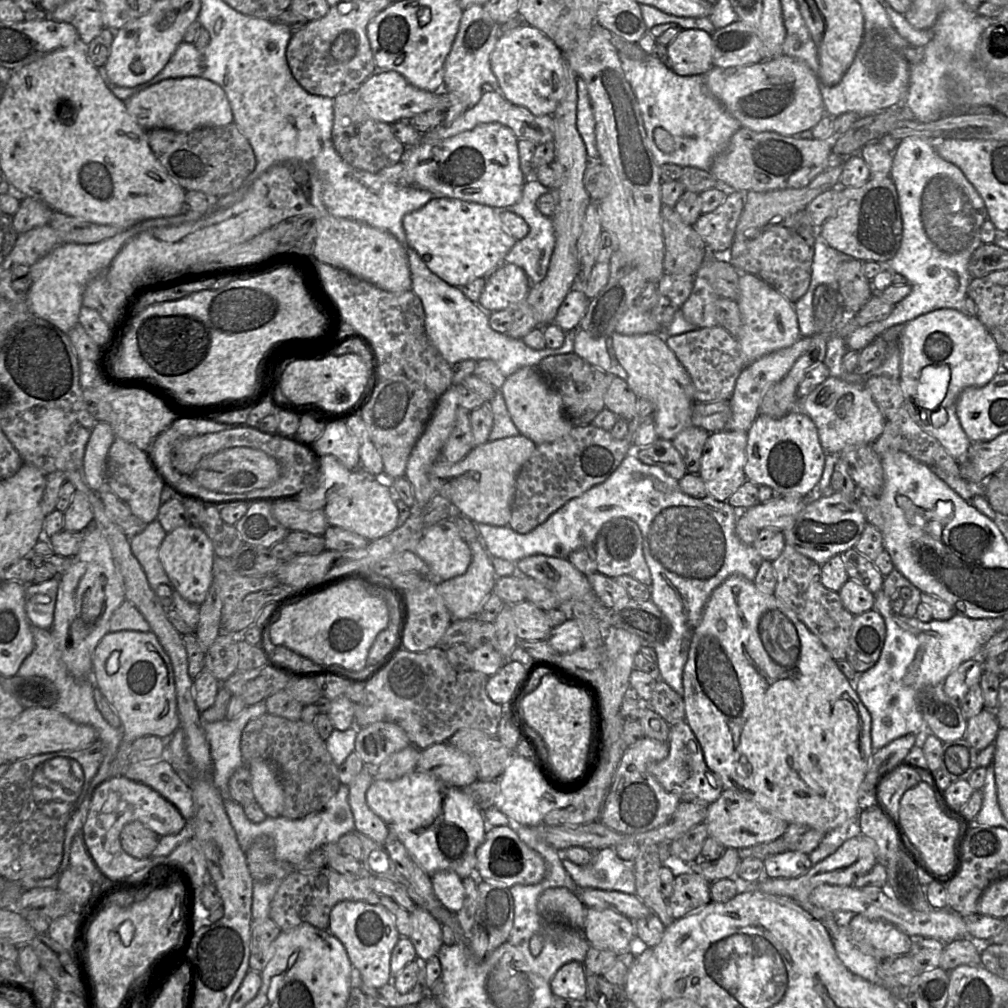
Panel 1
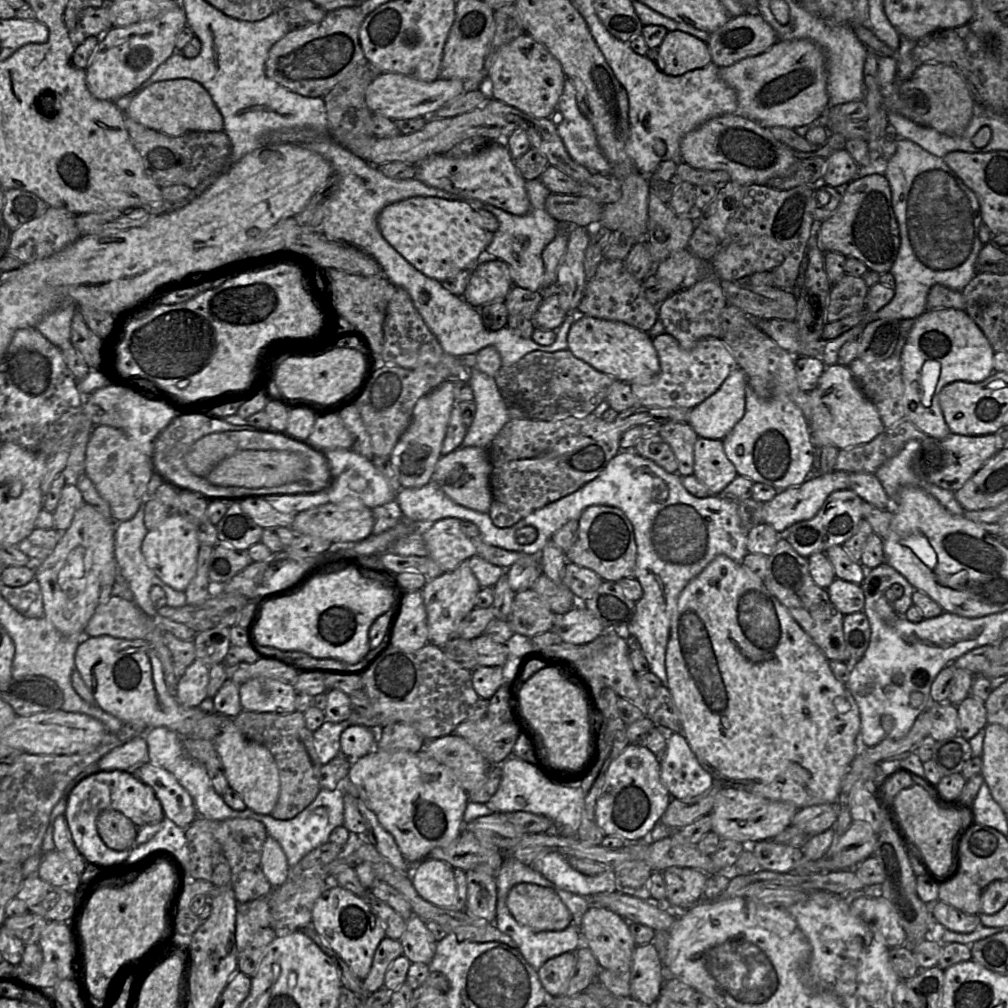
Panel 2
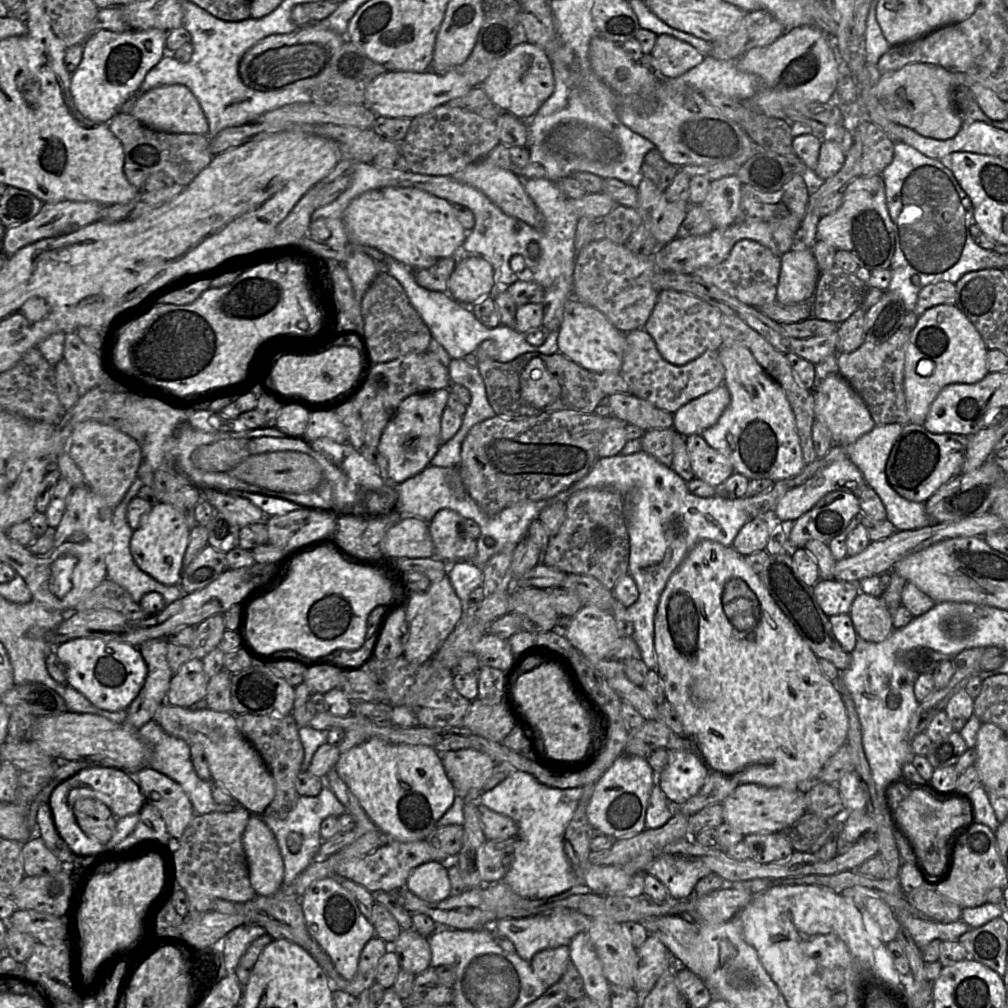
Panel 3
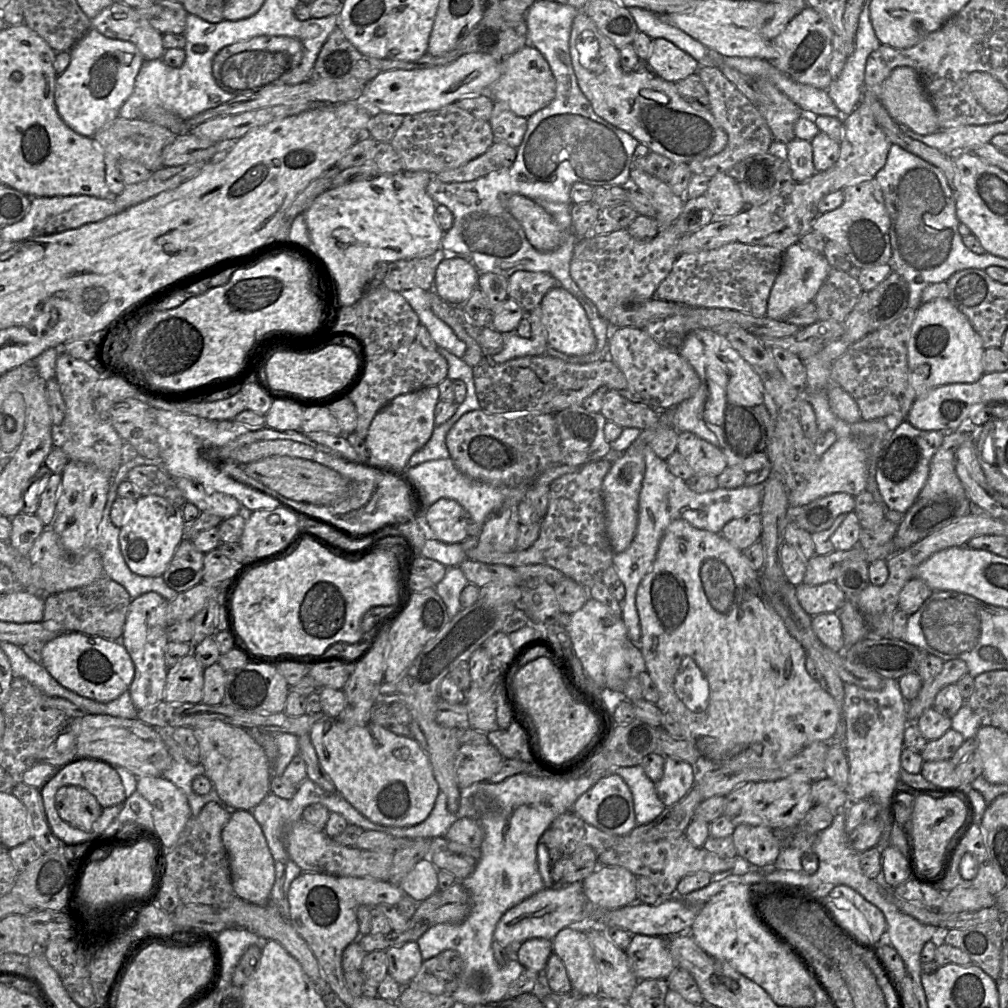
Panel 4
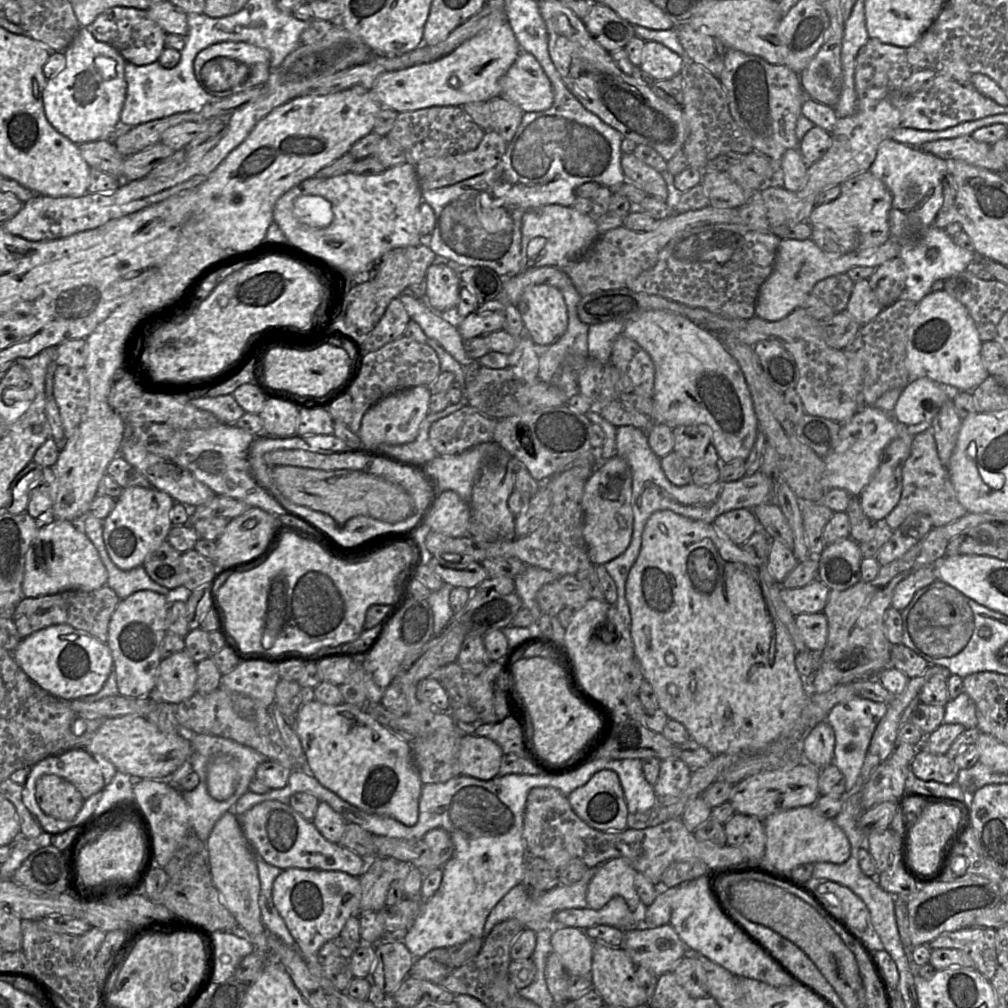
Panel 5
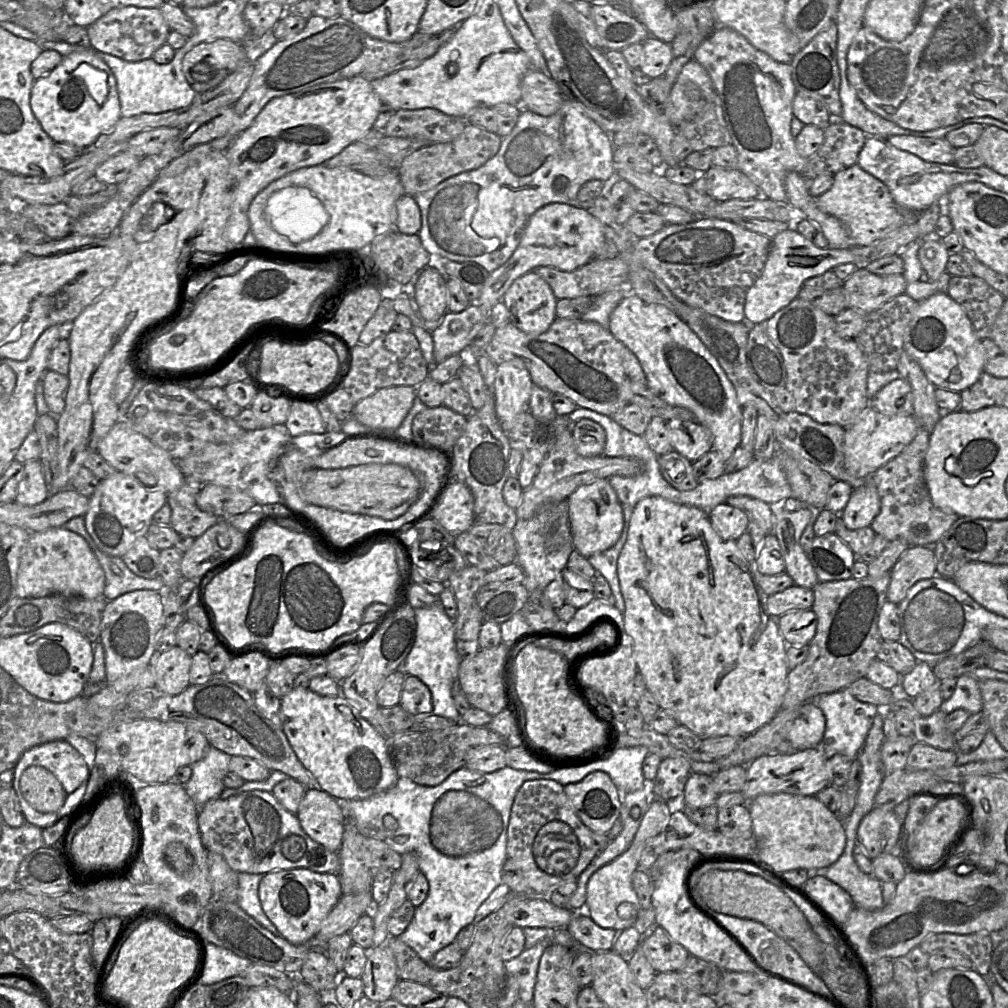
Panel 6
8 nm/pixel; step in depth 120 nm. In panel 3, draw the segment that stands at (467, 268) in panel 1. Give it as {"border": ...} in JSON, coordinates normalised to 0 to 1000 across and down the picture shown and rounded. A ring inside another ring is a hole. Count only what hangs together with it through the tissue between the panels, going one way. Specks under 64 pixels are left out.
{"border":[[[381,186],[364,189],[347,200],[340,218],[349,243],[370,245],[409,268],[426,266],[439,256],[448,255],[463,234],[447,200],[414,187]]]}

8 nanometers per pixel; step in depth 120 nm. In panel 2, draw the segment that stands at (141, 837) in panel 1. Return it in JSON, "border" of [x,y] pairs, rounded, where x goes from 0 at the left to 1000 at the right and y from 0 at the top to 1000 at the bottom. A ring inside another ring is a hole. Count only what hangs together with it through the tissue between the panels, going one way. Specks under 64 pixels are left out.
{"border":[[[104,804],[95,813],[96,825],[103,837],[114,844],[131,842],[137,820],[122,808]]]}

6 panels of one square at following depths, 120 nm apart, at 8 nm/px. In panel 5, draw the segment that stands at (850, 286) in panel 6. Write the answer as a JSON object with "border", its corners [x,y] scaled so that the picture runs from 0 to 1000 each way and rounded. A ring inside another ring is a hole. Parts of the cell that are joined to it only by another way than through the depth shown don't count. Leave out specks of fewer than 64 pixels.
{"border":[[[853,278],[847,281],[839,310],[853,323],[865,318],[877,306],[878,304],[869,295],[861,278]]]}

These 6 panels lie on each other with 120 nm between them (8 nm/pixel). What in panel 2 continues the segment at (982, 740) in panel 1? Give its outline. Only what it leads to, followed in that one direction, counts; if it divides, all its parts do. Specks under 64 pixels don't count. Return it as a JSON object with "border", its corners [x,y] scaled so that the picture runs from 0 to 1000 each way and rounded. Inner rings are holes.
{"border":[[[963,688],[949,699],[949,706],[951,729],[959,735],[980,718],[976,696]]]}

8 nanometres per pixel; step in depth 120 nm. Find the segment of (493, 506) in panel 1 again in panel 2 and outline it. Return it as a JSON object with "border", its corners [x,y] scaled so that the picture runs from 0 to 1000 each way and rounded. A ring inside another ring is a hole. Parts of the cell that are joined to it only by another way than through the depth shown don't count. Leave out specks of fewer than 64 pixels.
{"border":[[[455,443],[448,449],[438,452],[428,478],[451,499],[467,506],[484,509],[488,497],[486,469],[487,460],[483,444]]]}

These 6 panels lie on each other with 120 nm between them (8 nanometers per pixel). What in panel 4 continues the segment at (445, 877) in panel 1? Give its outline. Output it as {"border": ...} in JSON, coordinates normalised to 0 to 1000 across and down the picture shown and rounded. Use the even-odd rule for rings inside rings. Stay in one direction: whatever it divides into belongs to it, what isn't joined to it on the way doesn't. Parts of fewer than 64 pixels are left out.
{"border":[[[420,852],[401,869],[396,879],[400,885],[418,895],[435,884],[435,861],[425,852]]]}

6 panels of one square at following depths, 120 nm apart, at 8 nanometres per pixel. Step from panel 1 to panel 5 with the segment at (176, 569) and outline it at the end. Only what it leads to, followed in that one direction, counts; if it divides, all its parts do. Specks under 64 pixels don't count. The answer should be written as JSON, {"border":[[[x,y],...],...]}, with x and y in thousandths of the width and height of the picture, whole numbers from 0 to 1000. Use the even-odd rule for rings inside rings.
{"border":[[[131,482],[123,484],[115,501],[102,516],[102,536],[109,555],[120,565],[141,562],[145,554],[163,537],[172,523],[169,506],[174,496],[153,484]]]}

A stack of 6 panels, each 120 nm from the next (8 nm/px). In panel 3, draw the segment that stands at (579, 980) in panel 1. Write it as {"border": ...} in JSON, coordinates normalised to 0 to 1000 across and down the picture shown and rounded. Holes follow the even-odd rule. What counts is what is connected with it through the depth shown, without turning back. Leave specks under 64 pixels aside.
{"border":[[[556,938],[533,944],[525,955],[534,970],[546,979],[557,972],[564,954],[563,938]]]}

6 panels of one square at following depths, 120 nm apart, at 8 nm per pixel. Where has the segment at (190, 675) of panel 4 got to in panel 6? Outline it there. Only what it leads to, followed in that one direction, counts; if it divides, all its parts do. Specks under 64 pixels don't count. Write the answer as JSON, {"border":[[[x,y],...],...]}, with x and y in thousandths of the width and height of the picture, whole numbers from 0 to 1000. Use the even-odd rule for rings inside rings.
{"border":[[[175,640],[158,649],[153,660],[154,682],[164,689],[177,689],[188,679],[189,650]]]}

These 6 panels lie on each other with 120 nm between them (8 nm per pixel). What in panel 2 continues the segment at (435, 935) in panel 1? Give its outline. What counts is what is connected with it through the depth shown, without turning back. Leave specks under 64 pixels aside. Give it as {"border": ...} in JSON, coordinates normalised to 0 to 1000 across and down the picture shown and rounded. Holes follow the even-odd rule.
{"border":[[[414,908],[404,913],[403,922],[396,933],[400,940],[400,948],[408,955],[426,956],[433,944],[433,934],[424,922],[423,914]]]}

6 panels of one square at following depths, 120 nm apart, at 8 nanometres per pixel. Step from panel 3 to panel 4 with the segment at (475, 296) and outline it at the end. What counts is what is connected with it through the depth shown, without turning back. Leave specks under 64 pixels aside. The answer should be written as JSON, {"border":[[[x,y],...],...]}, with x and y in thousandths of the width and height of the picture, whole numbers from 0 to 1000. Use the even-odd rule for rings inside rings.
{"border":[[[463,255],[440,257],[434,264],[430,288],[447,303],[459,303],[473,286],[475,272]]]}

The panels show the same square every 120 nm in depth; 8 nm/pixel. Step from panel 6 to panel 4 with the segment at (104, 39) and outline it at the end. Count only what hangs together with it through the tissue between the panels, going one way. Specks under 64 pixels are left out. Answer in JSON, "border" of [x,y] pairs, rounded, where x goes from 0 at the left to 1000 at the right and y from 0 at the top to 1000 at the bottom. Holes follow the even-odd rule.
{"border":[[[113,2],[99,11],[91,19],[91,27],[109,39],[122,40],[132,43],[144,61],[161,59],[165,49],[162,46],[162,35],[153,29],[136,9],[121,2]]]}

